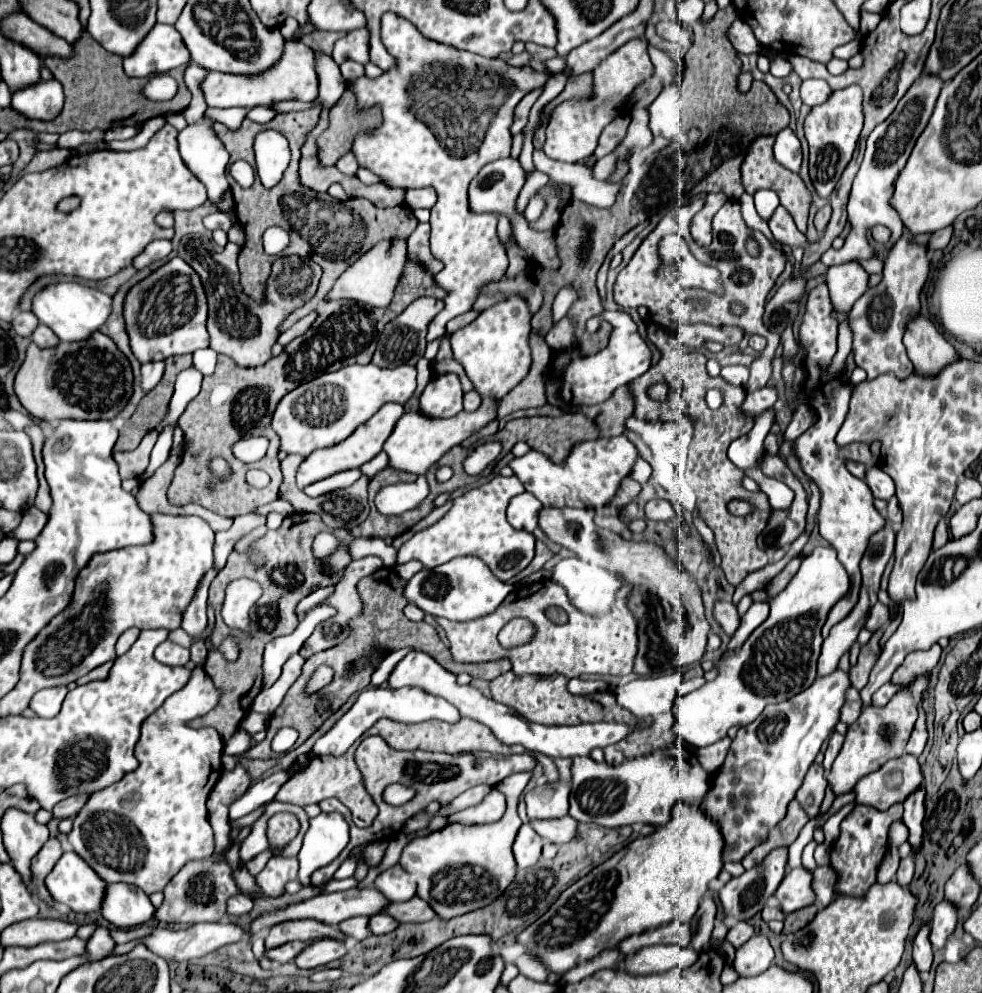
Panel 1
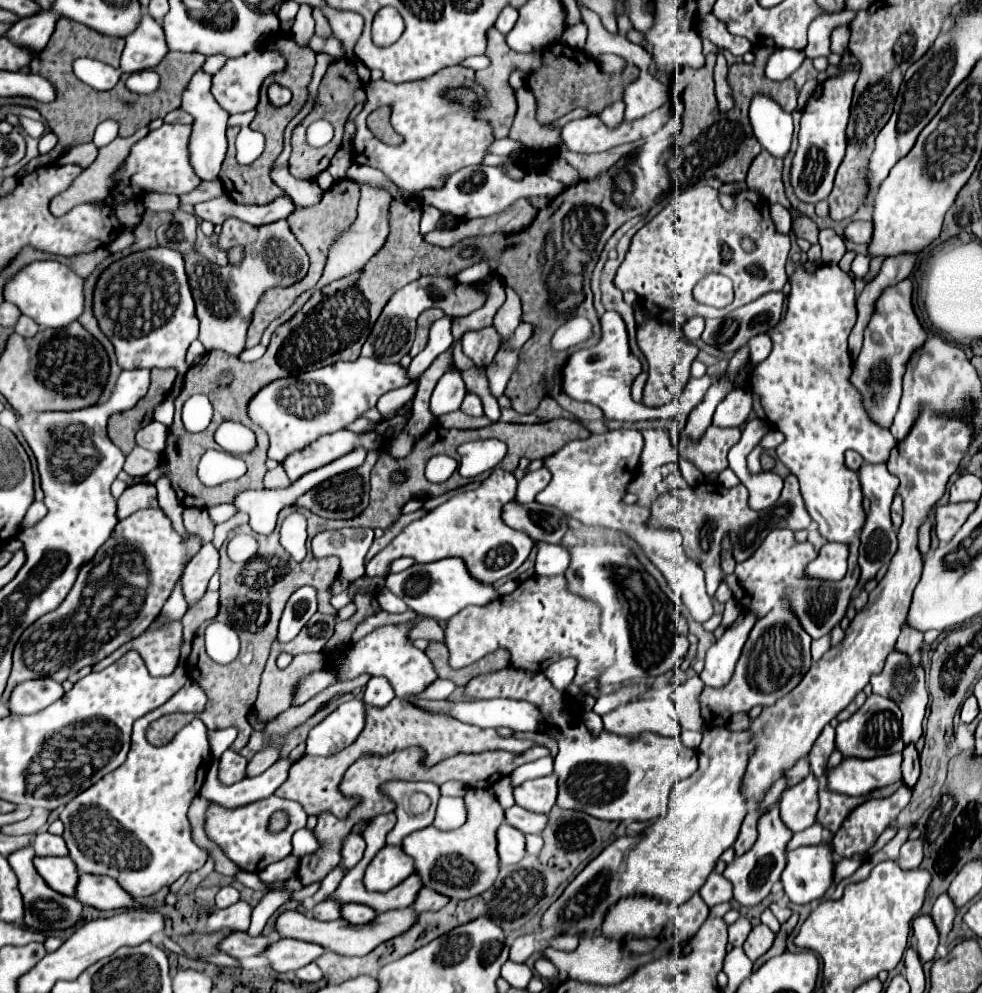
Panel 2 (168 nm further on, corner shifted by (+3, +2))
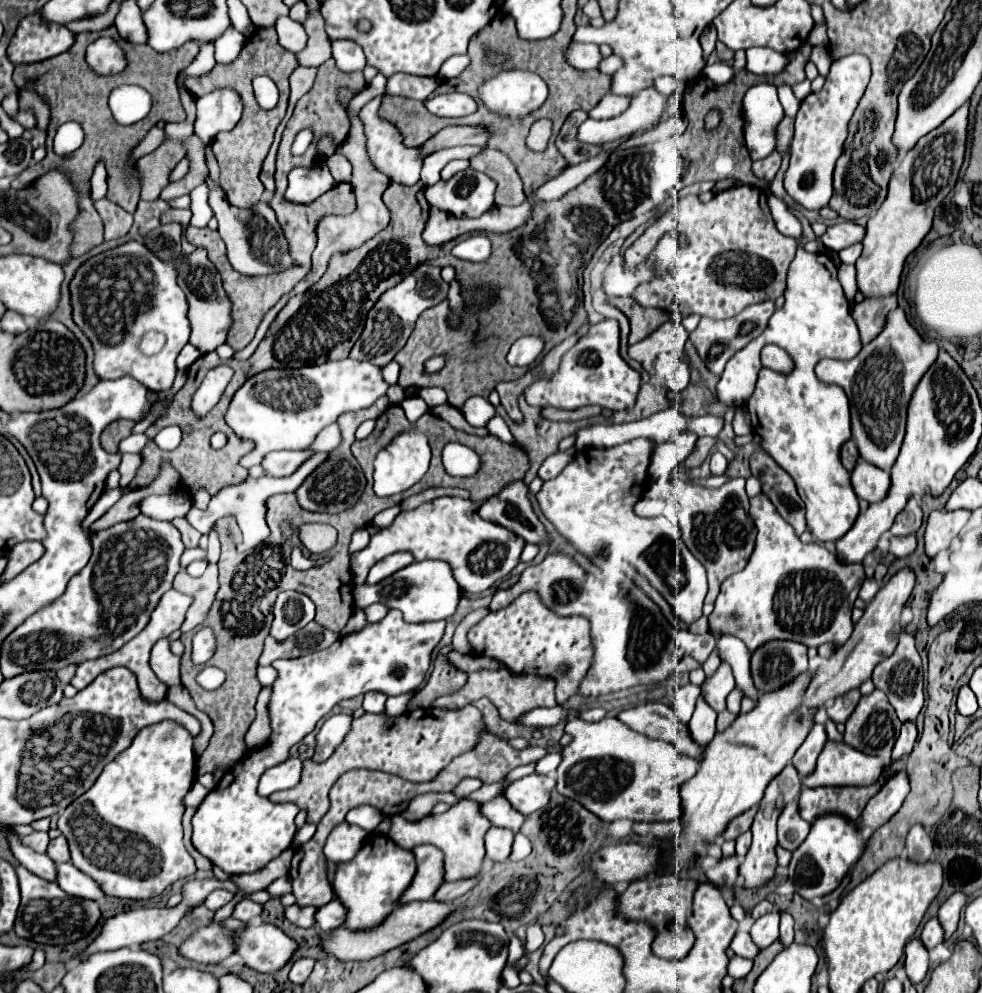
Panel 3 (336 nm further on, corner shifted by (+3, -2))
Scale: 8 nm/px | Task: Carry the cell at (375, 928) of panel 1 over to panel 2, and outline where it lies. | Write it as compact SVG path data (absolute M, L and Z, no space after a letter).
M342 905L342 913L346 921L356 925L366 925L376 919L376 913L366 905Z

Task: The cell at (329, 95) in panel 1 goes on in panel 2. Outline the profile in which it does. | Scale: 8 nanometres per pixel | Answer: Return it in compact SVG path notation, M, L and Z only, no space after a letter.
M300 7L296 21L292 25L292 41L300 47L310 47L310 39L314 37L314 19L308 7Z

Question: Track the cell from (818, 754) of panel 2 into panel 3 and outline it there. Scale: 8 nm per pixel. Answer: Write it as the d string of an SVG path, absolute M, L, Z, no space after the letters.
M816 723L810 731L810 735L806 737L806 741L798 747L794 759L792 759L792 765L796 767L796 771L800 775L808 775L812 773L814 765L816 765L816 759L820 755L820 749L824 749L824 743L828 741L826 737L826 731L824 731L824 725Z

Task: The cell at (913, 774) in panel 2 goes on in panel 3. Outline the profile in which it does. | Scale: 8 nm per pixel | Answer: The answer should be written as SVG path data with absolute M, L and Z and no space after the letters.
M904 721L902 723L902 731L894 743L894 749L892 749L892 759L900 759L904 753L910 753L912 747L914 747L914 741L916 741L916 723L914 721Z

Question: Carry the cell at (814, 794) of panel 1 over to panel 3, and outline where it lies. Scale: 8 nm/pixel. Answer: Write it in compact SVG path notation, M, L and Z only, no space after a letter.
M796 803L786 805L778 817L778 845L794 851L808 835L810 823L798 815Z

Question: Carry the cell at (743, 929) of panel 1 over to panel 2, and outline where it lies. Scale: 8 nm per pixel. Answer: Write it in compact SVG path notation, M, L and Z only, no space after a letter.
M740 917L736 923L732 923L732 925L728 927L728 941L730 941L734 947L742 947L742 943L746 941L750 929L752 929L750 921L748 921L746 917Z

